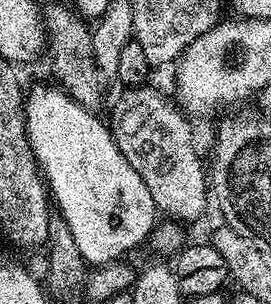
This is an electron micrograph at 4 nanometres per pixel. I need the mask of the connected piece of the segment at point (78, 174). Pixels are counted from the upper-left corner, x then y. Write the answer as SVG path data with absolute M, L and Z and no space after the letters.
M55 83L36 85L32 90L27 90L24 122L36 164L40 167L45 186L50 190L55 208L70 225L70 235L74 235L78 251L92 267L119 262L123 253L146 241L158 224L158 210L150 187L142 183L142 175L138 175L138 171L127 163L115 145L109 126L96 117L99 116L93 110L82 107Z

